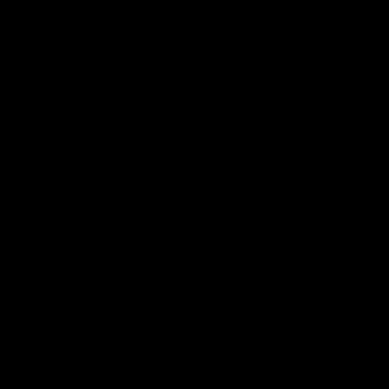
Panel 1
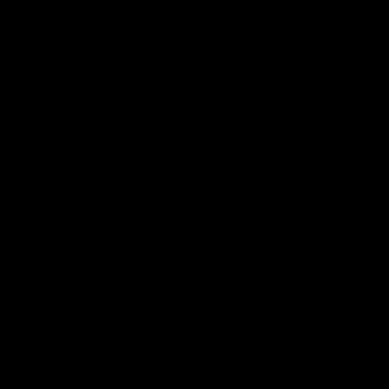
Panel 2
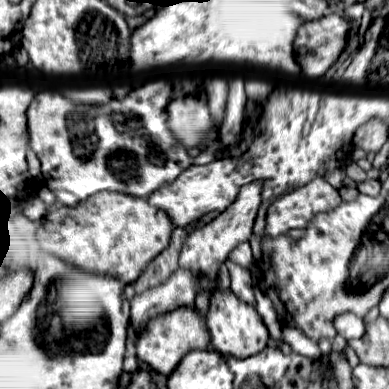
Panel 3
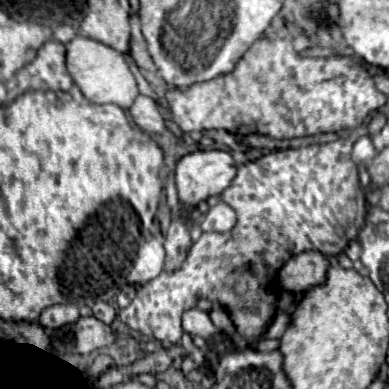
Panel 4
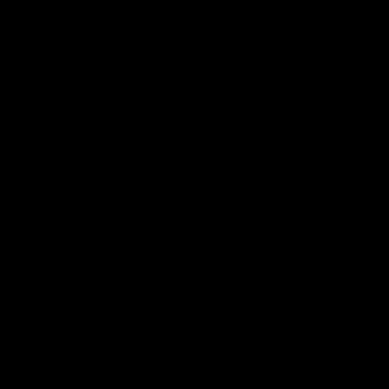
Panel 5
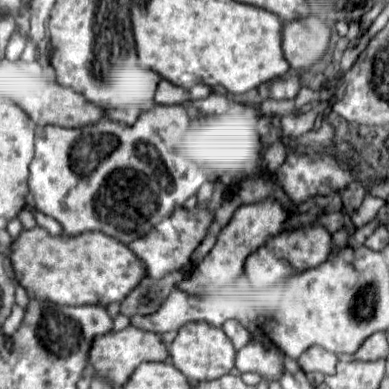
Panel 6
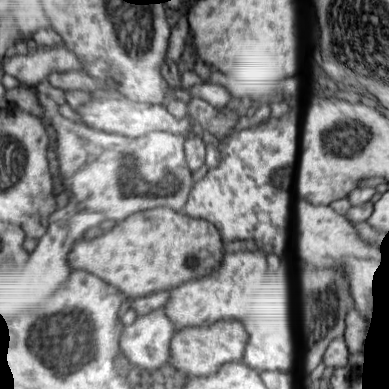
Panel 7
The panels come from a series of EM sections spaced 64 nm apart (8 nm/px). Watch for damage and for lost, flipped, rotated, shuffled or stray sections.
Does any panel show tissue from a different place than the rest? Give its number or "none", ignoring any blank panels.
4

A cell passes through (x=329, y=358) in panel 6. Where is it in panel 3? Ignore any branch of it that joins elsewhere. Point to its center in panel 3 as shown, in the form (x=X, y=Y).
(x=349, y=327)

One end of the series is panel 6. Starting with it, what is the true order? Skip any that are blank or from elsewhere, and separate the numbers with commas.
6, 3, 7

